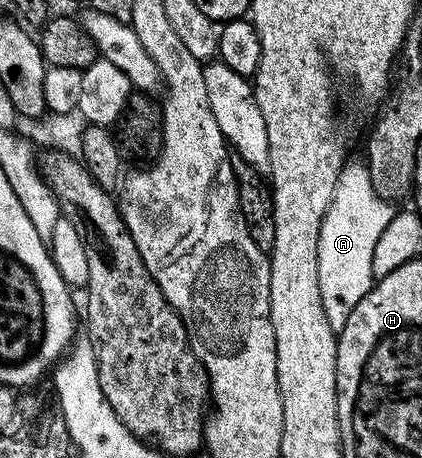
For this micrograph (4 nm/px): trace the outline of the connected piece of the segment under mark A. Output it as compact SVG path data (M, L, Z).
M348 161L340 172L336 190L332 194L332 202L324 214L324 219L321 220L320 239L317 240L317 280L320 286L321 304L332 330L336 332L342 330L345 320L349 320L349 312L353 312L353 308L361 304L361 300L375 285L373 250L396 213L396 207L392 203L384 202L374 192L366 165L362 161Z

